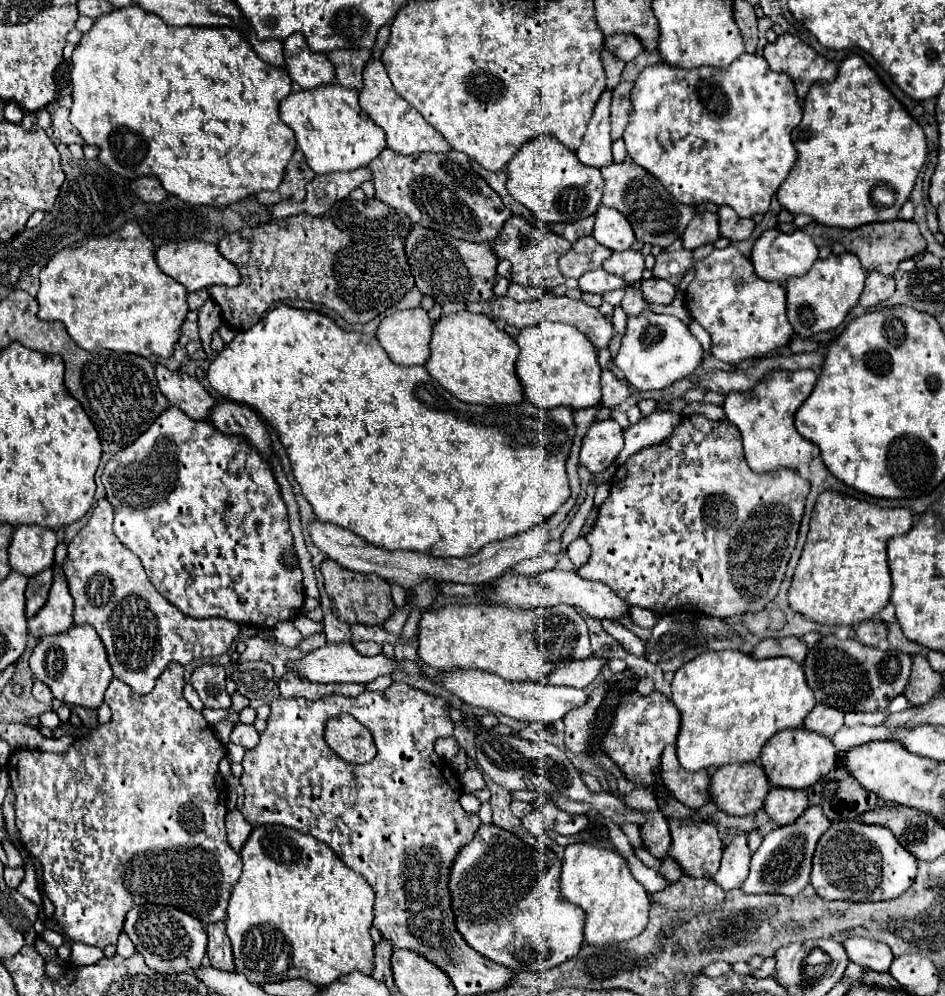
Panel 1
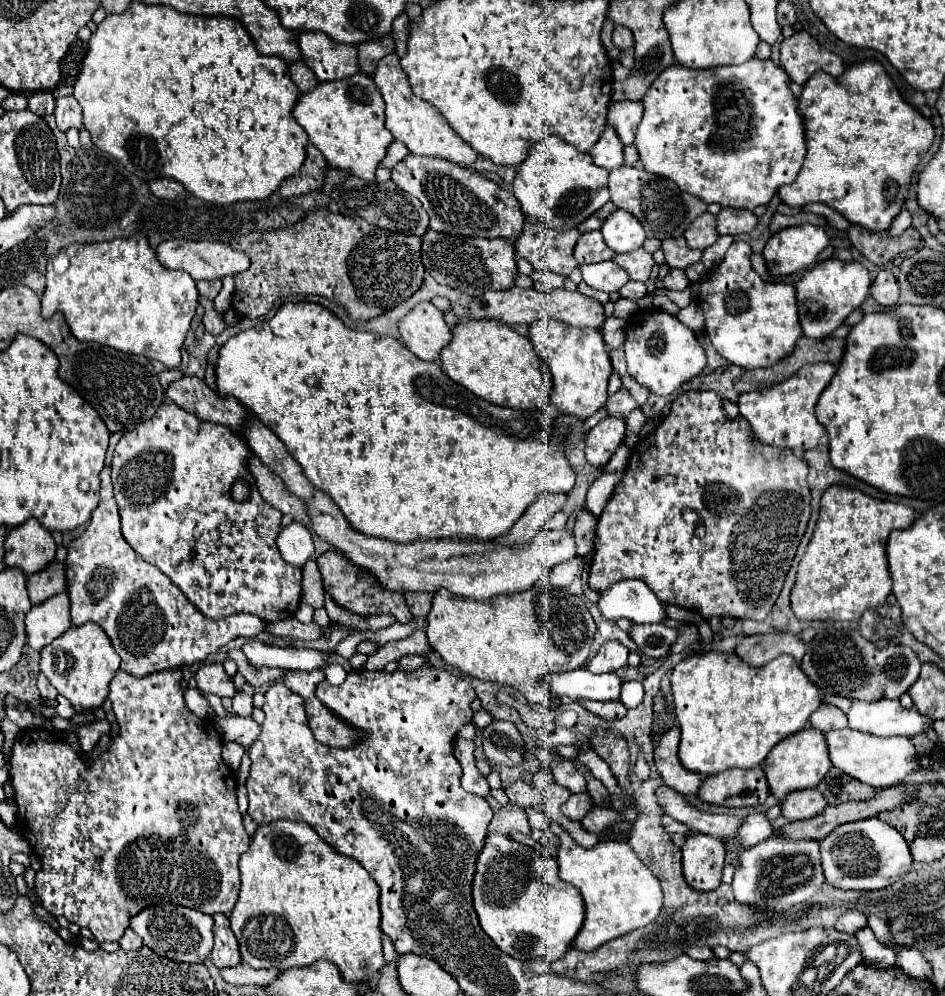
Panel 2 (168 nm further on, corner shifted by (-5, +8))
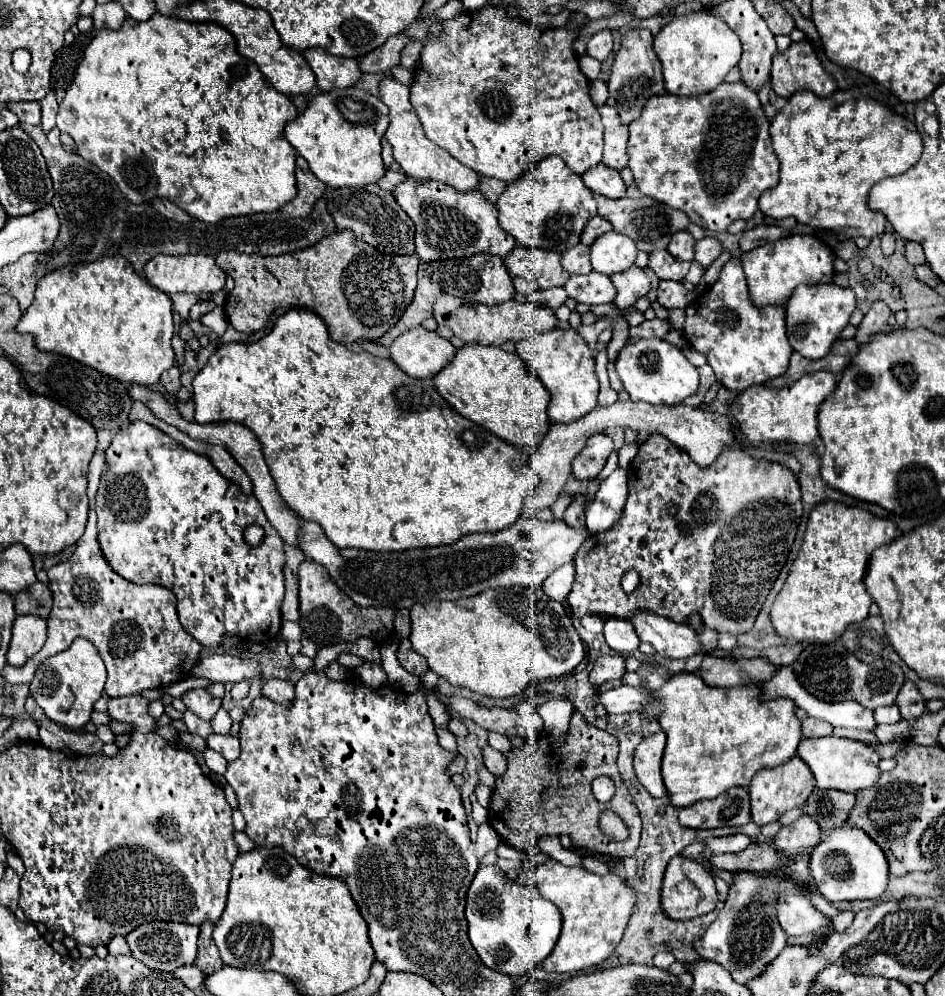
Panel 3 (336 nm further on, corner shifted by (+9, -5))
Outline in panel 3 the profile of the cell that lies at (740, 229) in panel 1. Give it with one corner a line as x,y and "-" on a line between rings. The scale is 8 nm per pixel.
704,237
702,241
696,243
694,247
694,261
702,267
702,269
708,269
712,265
712,261
722,253
722,245
718,239
712,239
712,237

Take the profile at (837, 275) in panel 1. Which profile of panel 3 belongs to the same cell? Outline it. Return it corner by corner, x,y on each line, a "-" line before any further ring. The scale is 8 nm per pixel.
800,285
786,305
786,325
792,349
808,359
824,357
848,325
854,309
856,297
852,289
842,289
838,285

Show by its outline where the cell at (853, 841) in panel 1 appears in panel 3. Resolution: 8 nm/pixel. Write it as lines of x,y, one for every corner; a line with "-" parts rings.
844,825
838,829
832,829
826,839
822,839
810,857
810,869
812,869
812,879
818,887
818,891
828,899
828,901
854,901
854,899
878,899
888,883
888,861
884,857
884,851
862,831
852,825

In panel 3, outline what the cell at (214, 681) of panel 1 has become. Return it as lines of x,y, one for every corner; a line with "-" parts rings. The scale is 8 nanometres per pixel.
192,689
192,691
186,691
182,695
182,703
186,705
188,711
192,711
194,715
210,721
212,715
216,715
216,711
220,709
222,701
212,697
206,689

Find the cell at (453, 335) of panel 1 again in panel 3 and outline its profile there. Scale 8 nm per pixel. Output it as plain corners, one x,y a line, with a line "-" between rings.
466,345
458,349
456,357
434,377
434,385
462,417
482,425
522,451
540,445
548,431
550,419
546,415
546,405
550,393
516,353
506,353
500,347

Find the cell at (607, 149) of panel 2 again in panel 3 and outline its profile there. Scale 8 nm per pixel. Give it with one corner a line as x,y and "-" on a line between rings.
602,163
588,169
584,175
582,175
586,187
598,195
604,195
604,197
610,197
610,199
620,199
620,197
626,197
626,185
620,177
618,171
614,169
608,169
604,167

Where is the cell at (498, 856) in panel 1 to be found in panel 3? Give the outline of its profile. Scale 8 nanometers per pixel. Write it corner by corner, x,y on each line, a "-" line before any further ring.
480,865
468,889
466,919
468,937
480,961
510,977
526,975
526,971
540,965
554,949
562,929
562,915
554,903
540,897
538,889
508,881
496,865

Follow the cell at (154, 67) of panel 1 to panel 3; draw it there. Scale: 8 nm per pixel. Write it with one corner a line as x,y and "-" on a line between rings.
154,13
148,21
140,23
128,17
120,31
100,29
92,43
86,47
82,63
76,69
72,85
66,89
66,97
60,103
56,127
60,133
66,133
74,139
78,147
78,155
108,173
118,189
128,197
132,203
150,203
152,199
164,197
176,203
180,209
190,213
194,219
200,219
204,223
220,223
228,217
242,217
252,213
272,213
278,211
282,205
292,201
296,197
296,179
294,179
294,161
296,161
296,149
288,143
284,137
284,127
288,121
292,121
298,111
292,105
292,99
284,93
278,93
268,79
258,71
258,67
242,57
236,49
236,39
232,33
228,33
218,23
190,23
176,17
166,17
162,13

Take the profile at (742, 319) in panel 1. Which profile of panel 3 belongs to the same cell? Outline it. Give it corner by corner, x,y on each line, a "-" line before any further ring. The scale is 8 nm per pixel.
730,257
730,261
722,267
714,287
698,295
686,307
684,335
696,351
706,355
716,379
728,391
742,393
752,385
762,385
788,371
792,347
788,345
786,337
784,307
768,305
758,309
752,305
738,257

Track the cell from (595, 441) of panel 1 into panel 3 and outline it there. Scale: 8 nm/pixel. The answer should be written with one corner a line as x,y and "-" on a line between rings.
592,435
586,447
574,457
572,461
572,475
576,479
594,479
604,469
608,455
612,453
614,445
608,435

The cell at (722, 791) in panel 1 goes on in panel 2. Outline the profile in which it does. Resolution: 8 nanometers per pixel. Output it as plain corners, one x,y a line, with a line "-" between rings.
732,768
718,776
706,776
698,796
708,804
720,806
758,806
770,796
764,770
758,768

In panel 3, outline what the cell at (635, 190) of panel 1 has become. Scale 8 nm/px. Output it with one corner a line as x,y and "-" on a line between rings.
596,195
596,201
598,201
598,215
602,215
604,219
608,219
616,231
628,235
630,239
634,239
636,247
640,251
654,251
654,249
666,249
668,247
668,241
670,237
680,231
680,229
686,229
690,219
678,211
678,209
672,209
664,203
658,203
650,197
640,197
640,199
614,199
610,201
608,197
600,197

